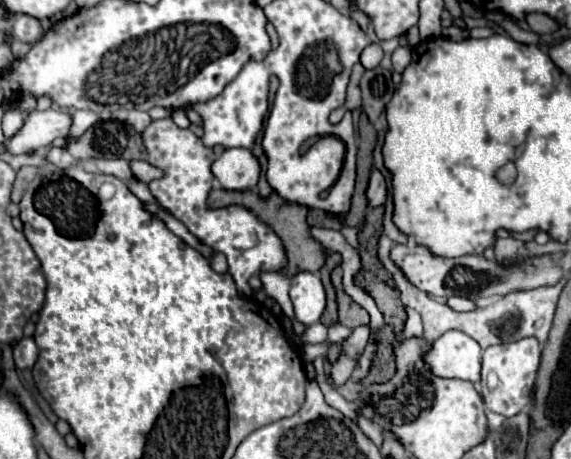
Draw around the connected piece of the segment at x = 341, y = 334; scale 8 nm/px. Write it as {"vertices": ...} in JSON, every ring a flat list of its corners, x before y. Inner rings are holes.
{"vertices":[[337,323,337,325,331,325,331,327,329,327,329,337,331,337,331,341,333,341,333,343,343,343,351,333,353,333,353,331,351,331,349,327,341,325,341,323]]}

